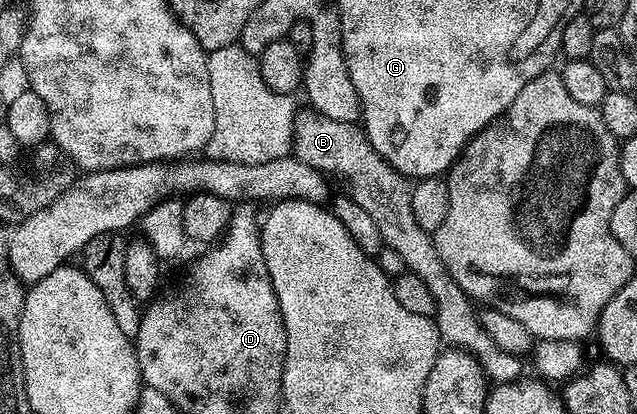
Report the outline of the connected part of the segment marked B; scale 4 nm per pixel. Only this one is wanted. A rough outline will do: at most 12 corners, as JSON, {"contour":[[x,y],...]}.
{"contour":[[301,108],[291,152],[341,177],[387,248],[434,295],[441,342],[489,382],[521,380],[422,231],[403,177],[356,123]]}

